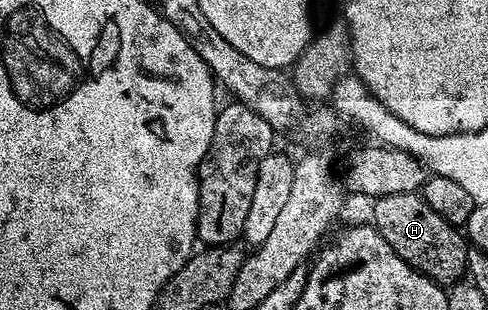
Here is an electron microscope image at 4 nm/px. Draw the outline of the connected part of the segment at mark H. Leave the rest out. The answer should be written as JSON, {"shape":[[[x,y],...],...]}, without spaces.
{"shape":[[[402,193],[401,195],[385,195],[374,198],[370,220],[375,230],[409,263],[419,272],[437,284],[450,287],[467,273],[468,242],[464,234],[456,226],[451,225],[419,193]]]}

